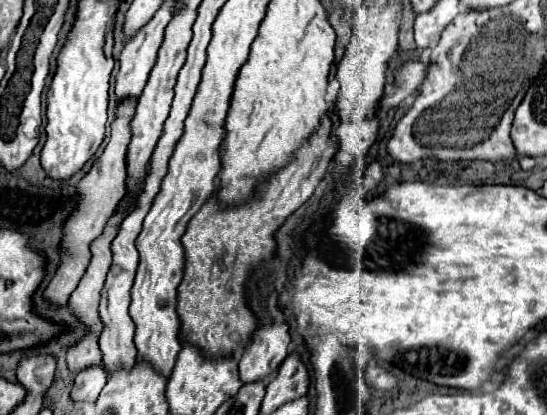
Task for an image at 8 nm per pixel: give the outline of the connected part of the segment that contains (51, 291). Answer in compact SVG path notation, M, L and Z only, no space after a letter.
M138 98L134 102L122 102L122 106L116 108L116 118L112 122L112 136L104 152L96 158L88 174L78 182L78 192L80 192L80 204L74 210L74 214L68 218L64 226L64 238L62 238L62 264L56 270L52 282L46 288L46 298L56 302L56 304L66 304L70 294L76 290L88 262L90 262L90 244L94 238L98 238L114 214L114 208L118 206L120 198L126 194L124 182L126 182L126 154L128 154L128 144L130 144L130 122L134 118Z

